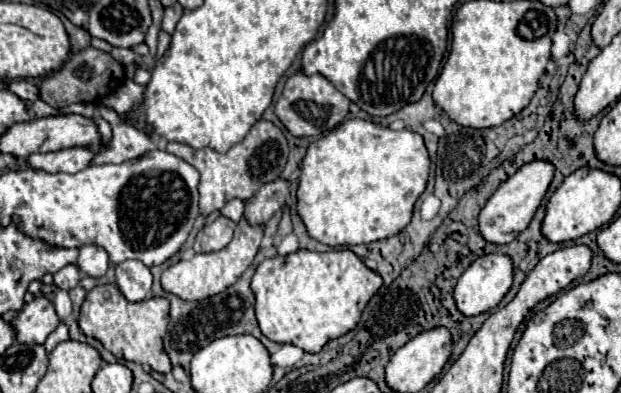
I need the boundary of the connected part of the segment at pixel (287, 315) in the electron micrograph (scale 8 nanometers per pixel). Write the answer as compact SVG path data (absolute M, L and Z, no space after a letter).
M298 250L288 256L274 256L260 262L252 276L250 286L256 298L254 310L256 310L260 332L272 342L294 344L308 354L316 354L330 340L350 332L358 324L364 306L374 296L374 292L382 286L382 278L374 270L366 268L364 262L350 250L332 250L324 254Z

